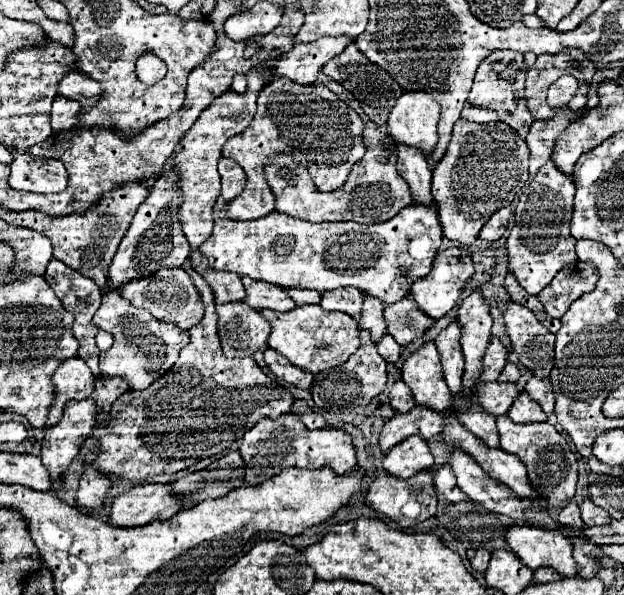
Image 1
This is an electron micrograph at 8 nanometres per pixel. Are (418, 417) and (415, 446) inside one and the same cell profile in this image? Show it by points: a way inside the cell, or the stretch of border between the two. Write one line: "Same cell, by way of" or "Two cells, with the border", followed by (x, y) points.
Two cells, with the border (385, 452), (390, 451), (400, 441), (416, 435), (420, 435), (420, 437), (427, 440)

